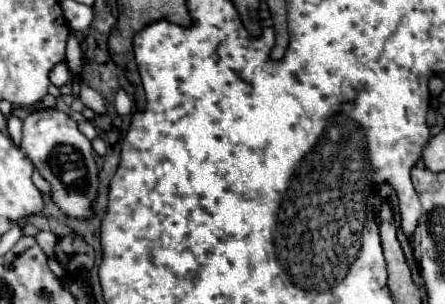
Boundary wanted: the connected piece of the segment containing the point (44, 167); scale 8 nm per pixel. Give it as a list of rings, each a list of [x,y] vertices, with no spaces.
[[[49,107],[33,111],[23,121],[21,151],[35,163],[39,173],[51,183],[53,201],[69,217],[91,217],[91,201],[97,193],[97,165],[91,141],[77,129],[77,123],[63,111]]]

